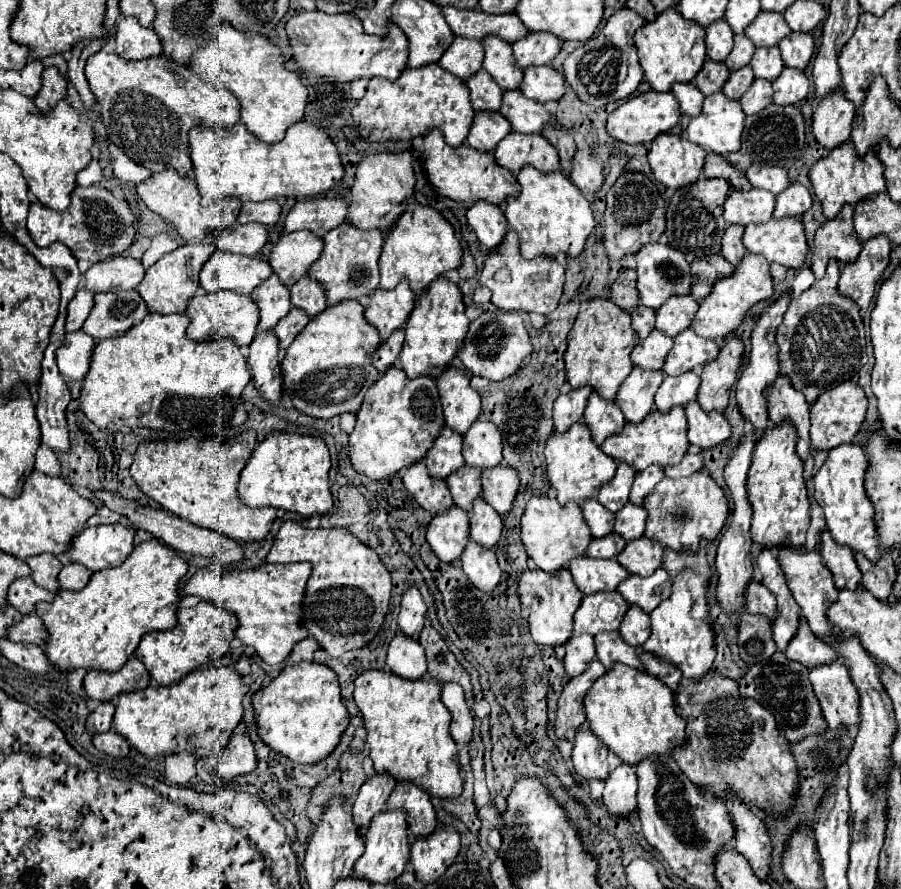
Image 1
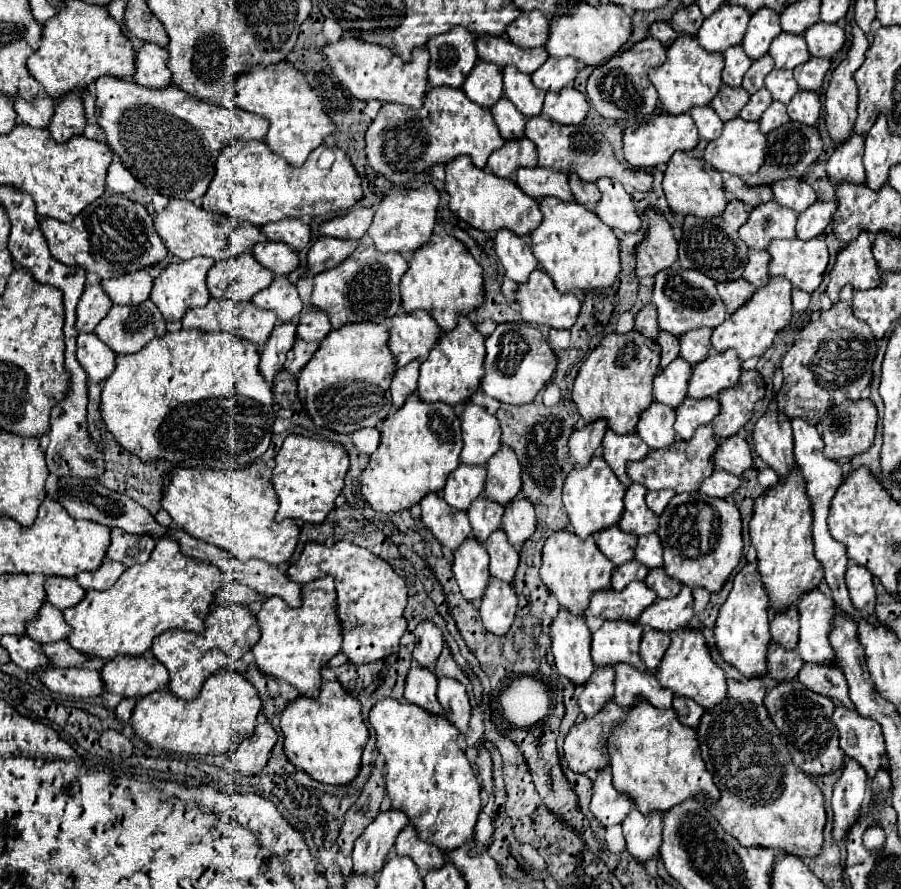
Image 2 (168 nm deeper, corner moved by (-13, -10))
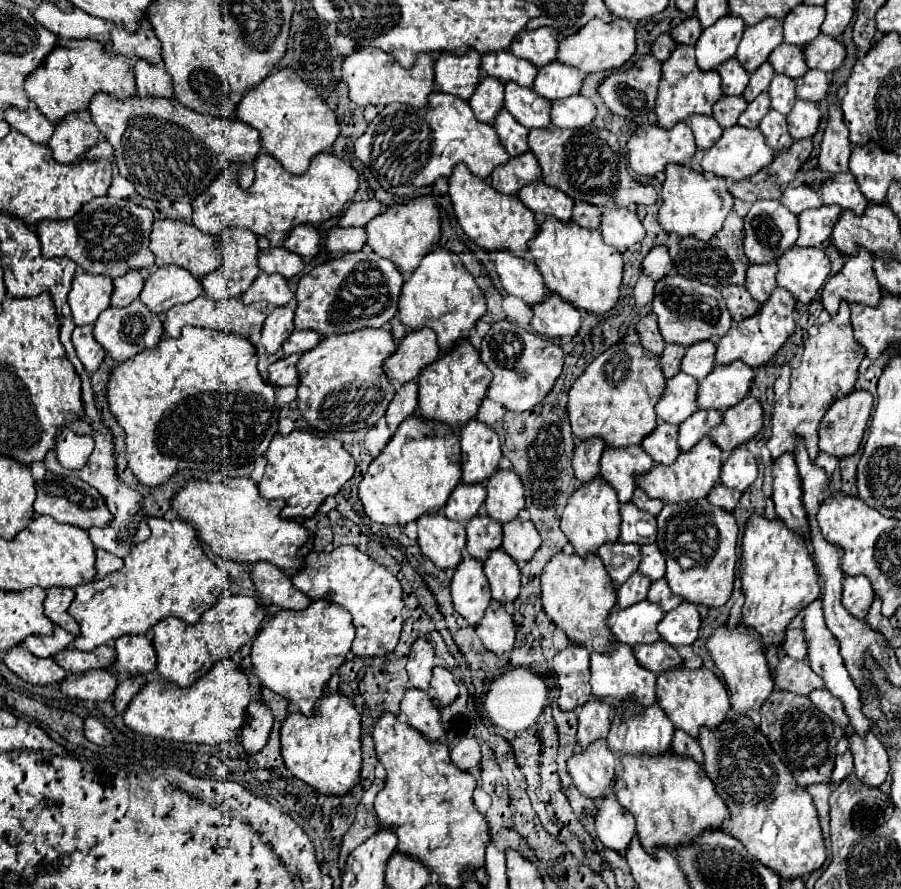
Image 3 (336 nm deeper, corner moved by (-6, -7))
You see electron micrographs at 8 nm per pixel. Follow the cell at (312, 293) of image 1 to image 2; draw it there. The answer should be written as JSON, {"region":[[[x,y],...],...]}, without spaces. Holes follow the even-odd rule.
{"region":[[[310,306],[310,310],[298,322],[298,336],[308,342],[320,342],[330,330],[330,318],[326,318],[322,310],[314,310],[314,306]]]}

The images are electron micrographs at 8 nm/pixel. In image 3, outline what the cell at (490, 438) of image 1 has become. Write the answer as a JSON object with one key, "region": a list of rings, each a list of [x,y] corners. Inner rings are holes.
{"region":[[[499,469],[497,475],[487,479],[487,515],[497,523],[509,523],[519,517],[521,509],[525,509],[525,491],[519,475]]]}

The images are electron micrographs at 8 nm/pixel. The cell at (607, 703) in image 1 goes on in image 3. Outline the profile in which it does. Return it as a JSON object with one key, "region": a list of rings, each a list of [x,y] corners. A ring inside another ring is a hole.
{"region":[[[673,753],[661,757],[621,755],[621,761],[623,775],[615,781],[615,797],[635,817],[637,837],[649,855],[657,847],[677,849],[679,845],[693,843],[705,831],[723,829],[721,825],[729,817],[729,809],[699,763]]]}

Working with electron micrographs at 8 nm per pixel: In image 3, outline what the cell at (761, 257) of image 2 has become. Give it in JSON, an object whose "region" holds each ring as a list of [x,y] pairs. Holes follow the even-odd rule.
{"region":[[[775,263],[751,265],[749,267],[745,287],[757,303],[763,305],[771,297],[771,291],[775,291],[775,287],[777,287],[775,275],[777,275],[777,265]]]}

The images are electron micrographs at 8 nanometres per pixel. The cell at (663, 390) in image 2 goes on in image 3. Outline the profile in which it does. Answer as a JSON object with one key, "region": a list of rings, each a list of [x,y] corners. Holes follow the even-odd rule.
{"region":[[[679,373],[667,381],[663,399],[657,403],[657,419],[663,423],[679,425],[683,419],[691,417],[697,411],[697,379],[691,379],[687,373]]]}

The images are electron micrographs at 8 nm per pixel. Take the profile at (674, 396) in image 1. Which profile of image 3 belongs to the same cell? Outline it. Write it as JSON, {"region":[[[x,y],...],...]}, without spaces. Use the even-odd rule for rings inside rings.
{"region":[[[699,409],[695,415],[691,415],[687,421],[679,425],[679,447],[683,451],[689,451],[701,437],[709,435],[713,427],[717,427],[723,421],[719,411],[703,411]]]}

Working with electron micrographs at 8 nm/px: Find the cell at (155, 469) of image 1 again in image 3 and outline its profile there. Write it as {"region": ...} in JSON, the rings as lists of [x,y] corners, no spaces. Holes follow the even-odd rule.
{"region":[[[247,477],[227,479],[223,483],[191,479],[173,497],[173,509],[181,519],[193,521],[197,525],[201,539],[211,545],[215,553],[221,553],[237,563],[267,561],[283,571],[303,569],[303,561],[297,553],[309,539],[309,531],[295,519],[283,519],[283,501],[263,499],[257,491],[257,485]]]}

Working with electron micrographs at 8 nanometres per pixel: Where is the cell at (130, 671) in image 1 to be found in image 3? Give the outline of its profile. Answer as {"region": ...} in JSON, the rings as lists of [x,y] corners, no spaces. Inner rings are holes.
{"region":[[[125,635],[115,641],[117,661],[113,663],[113,673],[127,675],[147,675],[155,669],[155,649],[147,635]]]}

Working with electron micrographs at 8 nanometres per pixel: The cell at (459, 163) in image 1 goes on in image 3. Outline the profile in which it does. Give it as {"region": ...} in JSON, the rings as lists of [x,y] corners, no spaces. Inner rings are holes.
{"region":[[[459,163],[449,177],[449,197],[453,201],[455,217],[465,235],[485,251],[509,251],[517,257],[525,257],[529,251],[527,243],[537,235],[539,225],[535,223],[533,211],[529,211],[517,197],[501,195],[487,181],[473,175],[463,163]]]}

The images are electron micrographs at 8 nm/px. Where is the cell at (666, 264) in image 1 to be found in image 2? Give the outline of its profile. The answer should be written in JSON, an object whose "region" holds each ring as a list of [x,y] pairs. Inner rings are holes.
{"region":[[[670,266],[666,270],[660,270],[654,280],[652,302],[658,308],[658,324],[662,330],[680,336],[700,326],[716,328],[726,320],[726,310],[716,292],[716,282],[706,278],[706,274],[700,270],[682,270],[680,266]]]}

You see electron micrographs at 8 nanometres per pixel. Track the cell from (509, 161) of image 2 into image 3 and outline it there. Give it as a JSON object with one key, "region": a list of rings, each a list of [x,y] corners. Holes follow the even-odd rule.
{"region":[[[523,153],[519,157],[511,157],[507,165],[501,165],[493,171],[491,175],[491,185],[505,193],[505,195],[515,195],[521,191],[521,187],[539,181],[543,175],[539,171],[539,163],[535,159],[535,155]]]}

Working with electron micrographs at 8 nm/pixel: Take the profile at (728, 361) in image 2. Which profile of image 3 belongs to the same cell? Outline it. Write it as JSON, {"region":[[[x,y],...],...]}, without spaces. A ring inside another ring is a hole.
{"region":[[[735,361],[727,367],[717,365],[701,383],[697,405],[699,409],[715,409],[719,413],[727,411],[751,391],[753,369],[741,361]]]}

